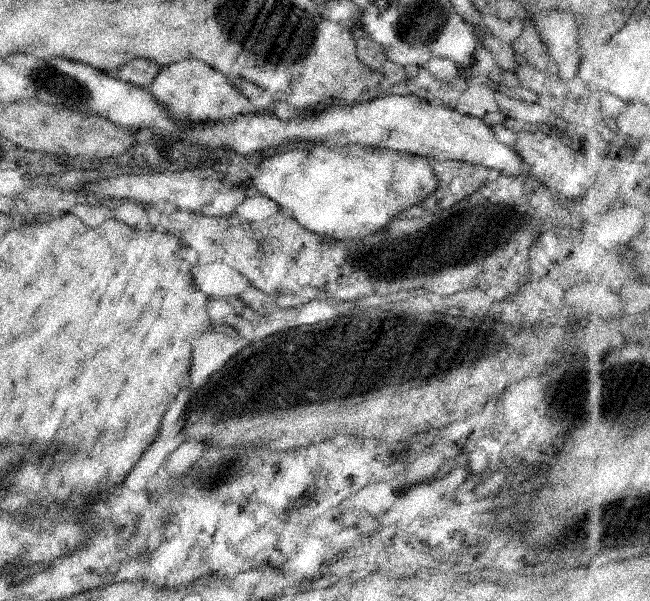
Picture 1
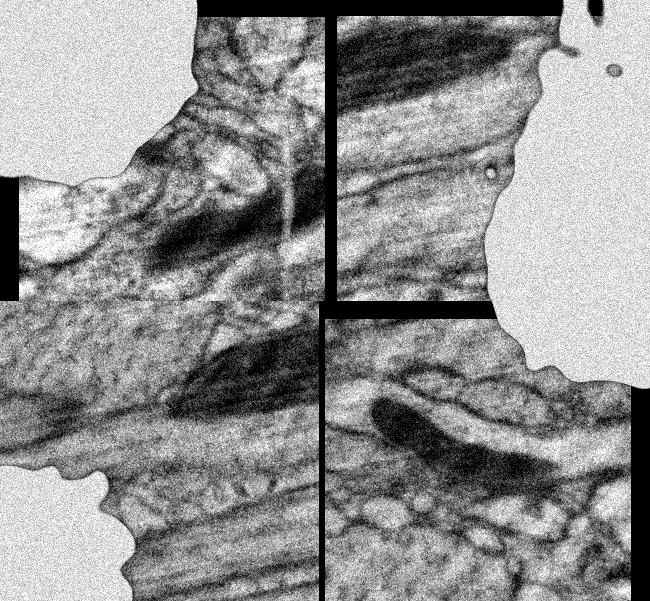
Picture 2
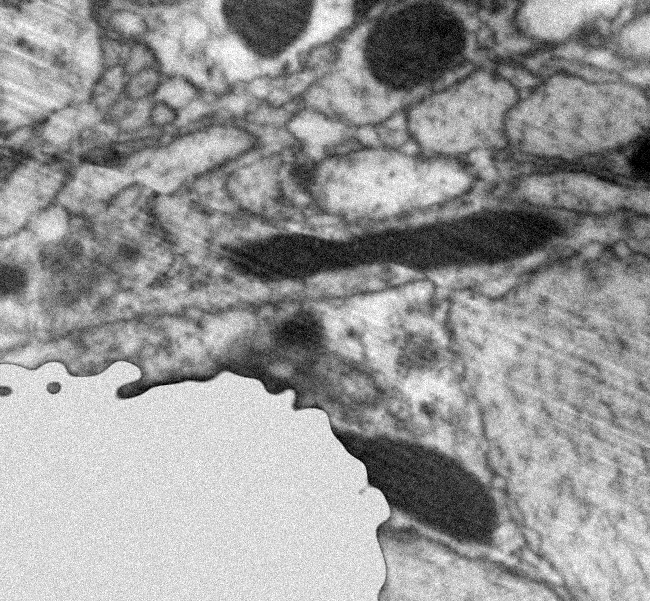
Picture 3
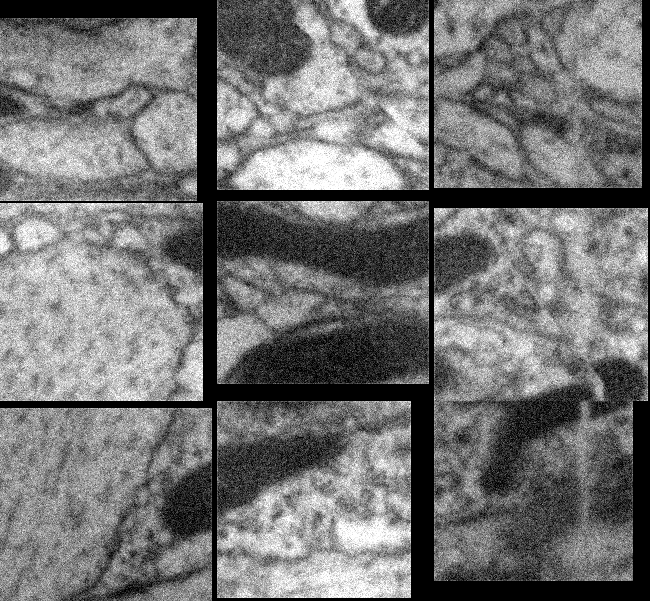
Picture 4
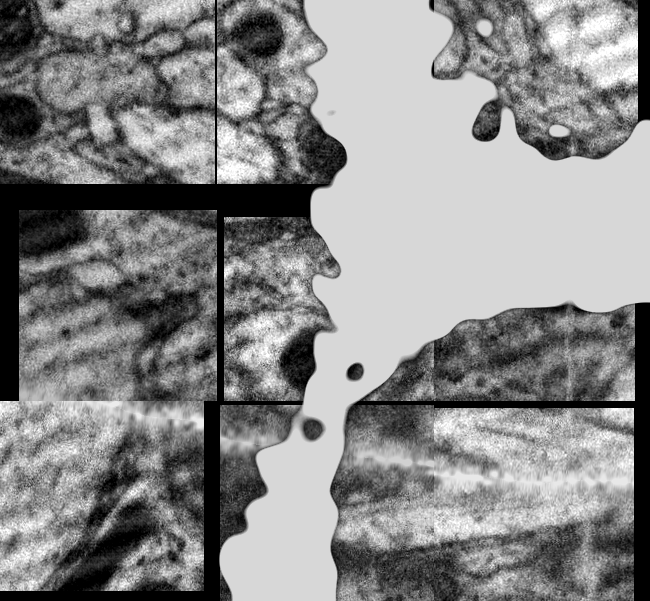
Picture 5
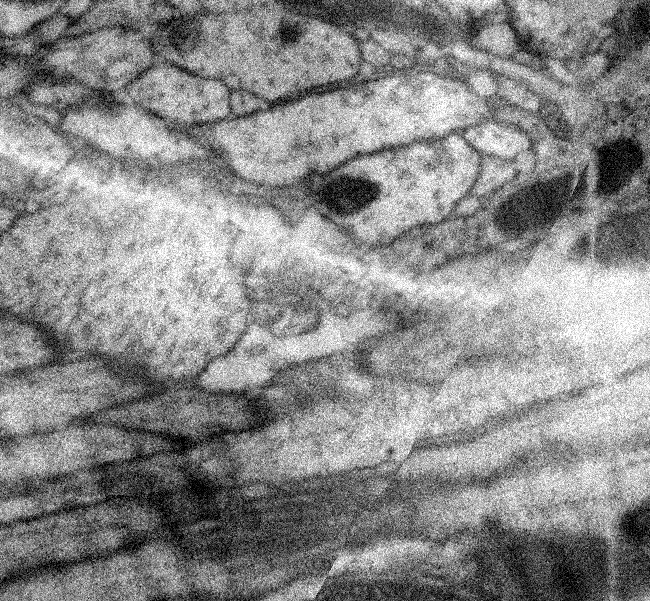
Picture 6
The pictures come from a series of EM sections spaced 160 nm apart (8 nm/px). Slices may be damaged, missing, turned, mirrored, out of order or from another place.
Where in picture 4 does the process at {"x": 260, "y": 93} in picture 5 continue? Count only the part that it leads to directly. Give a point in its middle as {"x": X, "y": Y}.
{"x": 175, "y": 131}

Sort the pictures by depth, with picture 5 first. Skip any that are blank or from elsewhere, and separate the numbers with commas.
5, 3, 4, 1, 2, 6

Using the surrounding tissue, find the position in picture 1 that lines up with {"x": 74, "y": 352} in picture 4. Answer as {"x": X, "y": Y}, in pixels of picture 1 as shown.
{"x": 79, "y": 340}

